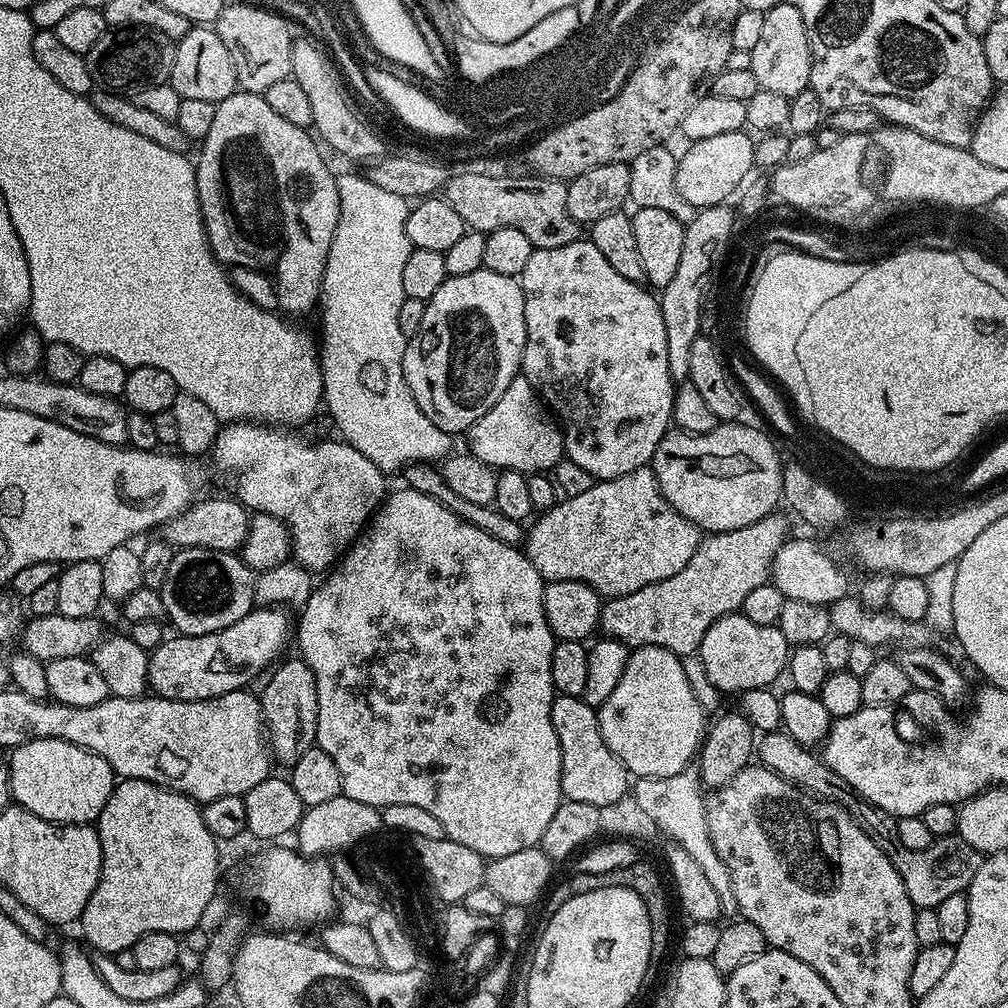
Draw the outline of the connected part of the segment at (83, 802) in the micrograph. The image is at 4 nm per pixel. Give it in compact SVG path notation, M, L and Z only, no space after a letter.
M54 738L21 744L11 756L12 800L19 807L53 824L92 824L100 819L114 787L114 773L106 758Z

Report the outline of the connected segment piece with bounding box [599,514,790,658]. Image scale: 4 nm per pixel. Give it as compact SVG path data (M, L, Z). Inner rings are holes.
M780 514L742 526L742 530L705 535L698 550L694 550L694 558L674 578L642 586L634 594L605 599L600 610L599 631L605 637L623 641L629 649L658 646L681 658L688 658L691 652L699 653L706 630L718 618L739 613L746 594L769 583L774 558L789 536L788 524Z

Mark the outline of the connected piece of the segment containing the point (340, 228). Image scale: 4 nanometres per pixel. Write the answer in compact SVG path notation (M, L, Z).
M348 172L345 176L342 174L336 176L336 185L338 186L338 198L340 199L340 213L338 214L338 226L334 230L334 238L330 242L330 254L326 262L324 271L324 284L320 288L320 299L318 301L318 313L320 312L320 336L318 332L318 355L320 357L320 379L322 381L322 400L326 405L326 412L332 415L332 420L336 423L336 428L341 437L354 450L366 454L374 466L378 466L386 474L392 472L399 473L410 464L423 464L425 462L440 462L453 451L453 437L442 431L414 402L414 394L410 394L410 386L406 386L406 378L402 370L404 361L404 345L406 337L402 334L402 326L398 326L398 310L402 310L402 302L405 295L402 290L402 270L406 267L406 258L412 253L412 243L406 238L406 218L410 211L409 201L398 194L390 194L390 190L381 190L379 186L374 186L374 182L368 180L367 175L360 174L355 176L354 173Z

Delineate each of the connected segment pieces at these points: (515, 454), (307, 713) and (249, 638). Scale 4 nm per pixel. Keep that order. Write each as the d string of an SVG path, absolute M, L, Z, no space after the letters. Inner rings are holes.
M518 374L506 386L506 394L478 418L466 433L467 451L482 462L505 472L548 474L559 460L565 459L564 434L559 423L550 415L534 386L523 374Z
M299 658L285 659L285 664L277 663L271 669L264 692L259 693L260 715L264 721L267 739L270 741L270 752L277 765L291 766L314 747L316 727L318 726L318 694L314 674L310 666Z
M256 606L246 614L246 618L234 622L234 626L226 626L226 630L201 636L169 635L148 657L149 689L167 700L217 700L227 692L247 689L251 685L248 683L259 672L267 673L273 667L274 661L285 655L284 647L290 644L290 637L294 632L293 621L288 621L287 614L289 615L280 606Z

